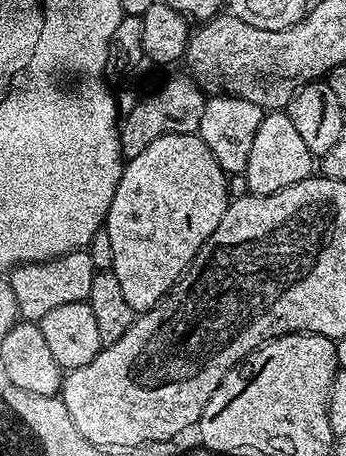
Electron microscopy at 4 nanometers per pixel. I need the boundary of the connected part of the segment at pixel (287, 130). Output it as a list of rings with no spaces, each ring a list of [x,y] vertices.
[[[274,109],[263,114],[260,129],[256,129],[256,138],[252,141],[252,150],[248,153],[248,165],[244,172],[248,181],[248,192],[252,195],[271,195],[288,185],[311,178],[316,167],[316,156],[304,145],[296,125],[286,115],[285,110]]]

